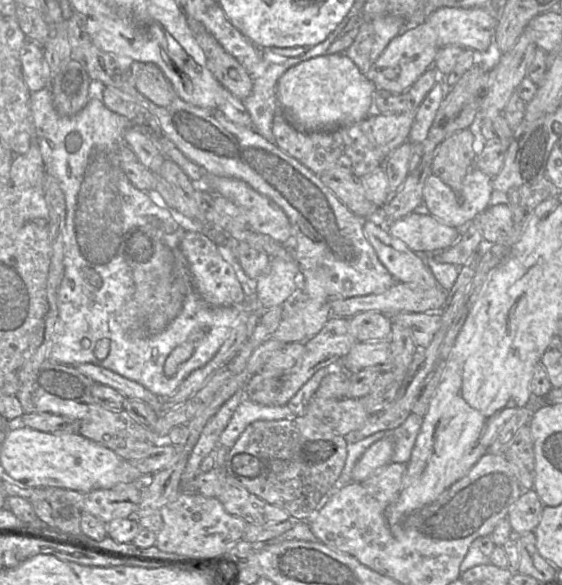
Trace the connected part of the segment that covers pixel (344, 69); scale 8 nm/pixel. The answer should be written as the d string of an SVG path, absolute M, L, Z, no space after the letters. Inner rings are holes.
M345 54L322 55L288 69L277 84L280 112L304 132L334 131L367 118L374 111L376 86Z

